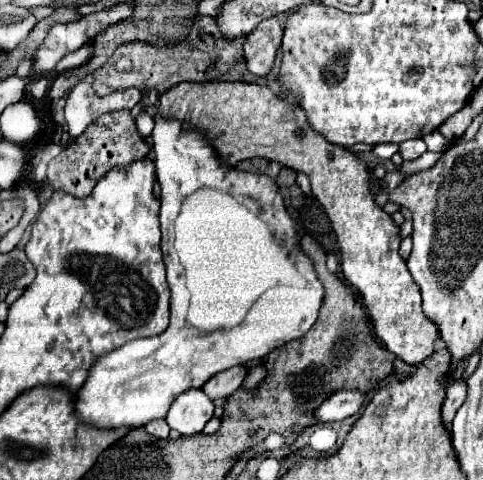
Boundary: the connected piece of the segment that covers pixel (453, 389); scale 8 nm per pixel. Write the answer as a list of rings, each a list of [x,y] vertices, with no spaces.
[[[451,380],[449,388],[447,388],[447,396],[443,402],[443,422],[449,426],[455,412],[461,408],[461,404],[465,402],[467,396],[467,382],[465,380]]]

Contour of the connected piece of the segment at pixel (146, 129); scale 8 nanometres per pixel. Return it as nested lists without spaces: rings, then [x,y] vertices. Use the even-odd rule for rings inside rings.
[[[139,114],[137,116],[137,130],[141,132],[141,136],[149,136],[153,130],[153,118],[149,114]]]

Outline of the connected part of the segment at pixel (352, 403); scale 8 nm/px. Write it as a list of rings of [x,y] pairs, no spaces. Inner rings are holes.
[[[361,390],[335,392],[333,396],[327,398],[327,402],[323,402],[315,410],[315,418],[319,422],[343,420],[343,418],[353,416],[355,412],[359,412],[359,408],[365,404],[365,398],[367,398],[367,392],[361,392]]]

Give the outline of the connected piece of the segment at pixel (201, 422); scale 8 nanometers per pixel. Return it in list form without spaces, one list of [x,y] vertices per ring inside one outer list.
[[[187,390],[171,404],[165,420],[183,436],[193,436],[199,434],[213,418],[213,410],[215,404],[203,390]]]

